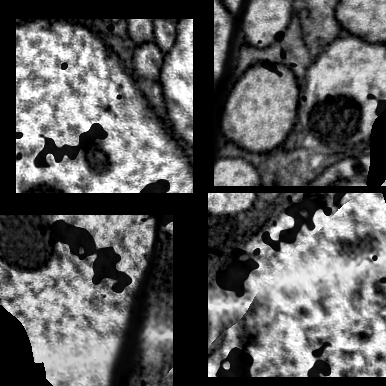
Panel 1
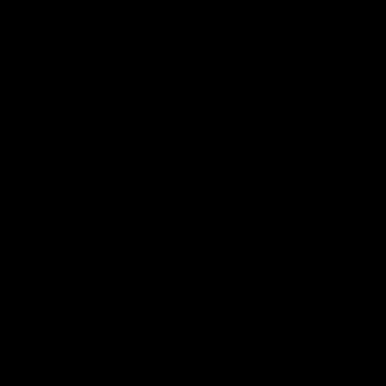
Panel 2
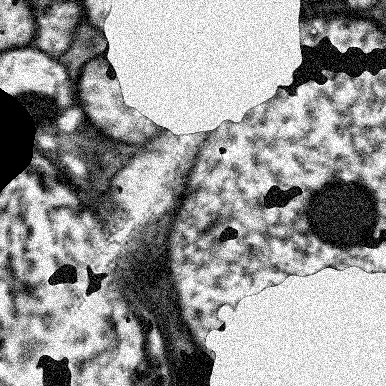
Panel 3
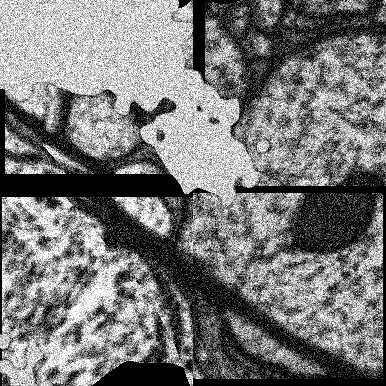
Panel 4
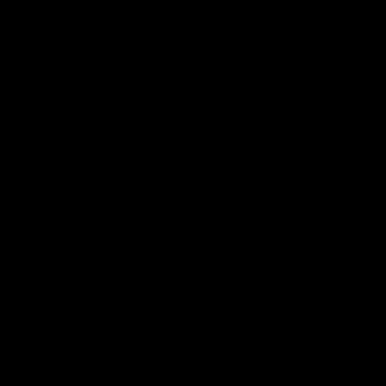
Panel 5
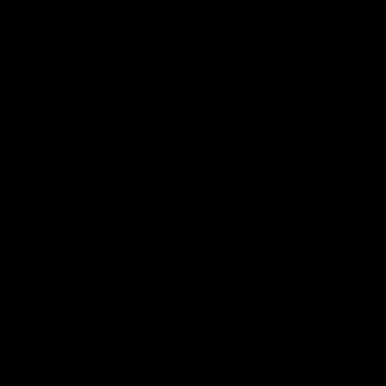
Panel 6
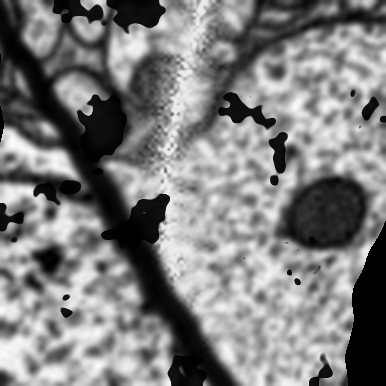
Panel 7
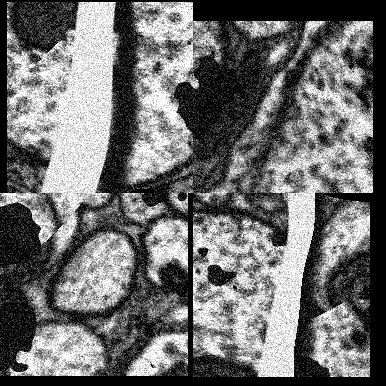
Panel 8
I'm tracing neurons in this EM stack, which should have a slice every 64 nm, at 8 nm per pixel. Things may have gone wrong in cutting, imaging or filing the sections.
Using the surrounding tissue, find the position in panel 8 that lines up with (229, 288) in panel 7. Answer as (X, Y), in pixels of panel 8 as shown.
(149, 72)

